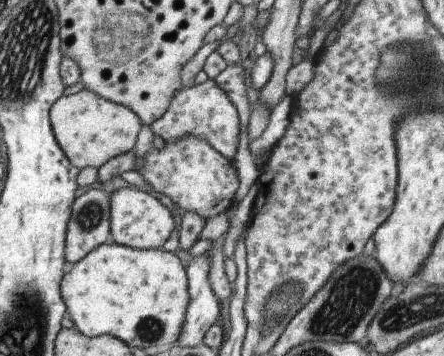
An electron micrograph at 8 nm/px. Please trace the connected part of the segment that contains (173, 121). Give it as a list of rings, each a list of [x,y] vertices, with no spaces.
[[[212,79],[190,87],[179,87],[175,91],[173,99],[169,101],[169,107],[165,109],[165,113],[148,127],[153,135],[161,137],[165,143],[173,143],[173,141],[177,143],[179,139],[193,135],[193,137],[205,141],[207,145],[211,145],[219,155],[229,161],[233,161],[235,153],[237,153],[241,136],[237,110],[231,105],[229,97],[215,85]]]

